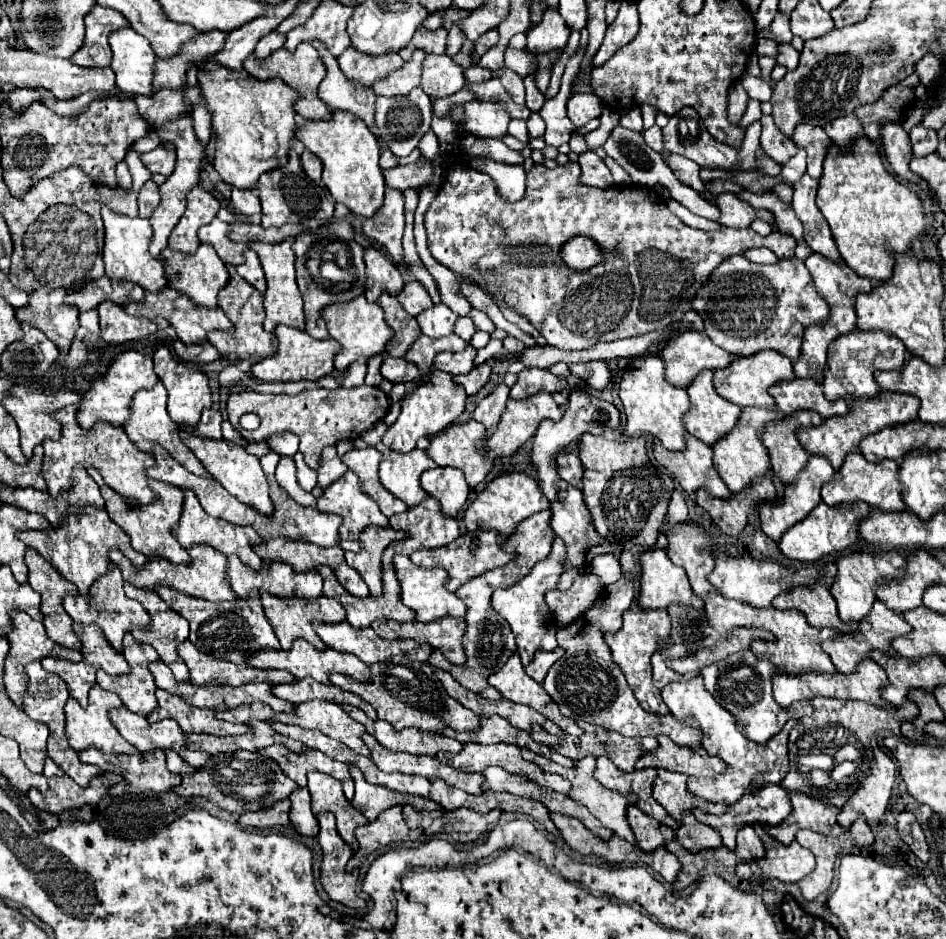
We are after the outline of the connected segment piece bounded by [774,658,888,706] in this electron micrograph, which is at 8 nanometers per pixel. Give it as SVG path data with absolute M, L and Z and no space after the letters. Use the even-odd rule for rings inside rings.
M866 658L858 670L850 676L836 672L836 676L822 676L822 674L802 674L802 676L790 676L784 672L776 672L774 676L774 698L778 704L782 706L790 706L794 702L806 700L810 702L814 696L824 696L824 698L838 698L838 700L862 700L874 706L886 706L886 702L882 700L882 688L888 684L888 676L886 672L870 658Z

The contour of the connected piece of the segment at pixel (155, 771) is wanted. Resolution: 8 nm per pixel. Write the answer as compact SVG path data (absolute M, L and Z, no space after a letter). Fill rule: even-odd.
M88 748L80 752L80 760L86 764L94 764L104 772L116 772L126 778L126 784L118 784L110 790L110 794L120 796L120 794L140 794L140 792L168 792L176 786L182 784L182 776L174 774L166 768L166 754L164 752L144 752L138 756L128 756L128 754L104 754L96 748Z

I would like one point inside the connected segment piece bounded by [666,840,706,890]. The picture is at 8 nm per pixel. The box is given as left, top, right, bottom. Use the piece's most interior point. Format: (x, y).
(693, 866)

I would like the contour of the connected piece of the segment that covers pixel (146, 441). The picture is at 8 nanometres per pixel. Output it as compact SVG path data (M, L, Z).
M158 382L152 390L142 390L138 392L138 396L134 396L134 404L132 404L132 416L130 416L130 424L126 424L124 432L128 434L128 438L132 440L132 444L136 444L136 448L140 448L142 452L154 454L154 446L162 446L174 460L178 460L184 468L188 468L192 474L208 478L210 472L206 472L206 468L202 466L202 462L184 446L184 442L180 440L178 434L178 426L170 420L168 412L166 412L166 388L162 386L162 382Z

